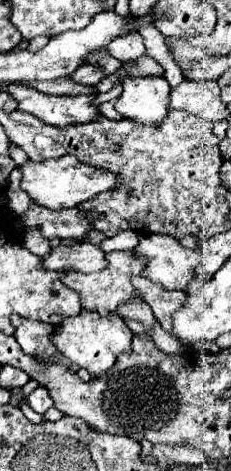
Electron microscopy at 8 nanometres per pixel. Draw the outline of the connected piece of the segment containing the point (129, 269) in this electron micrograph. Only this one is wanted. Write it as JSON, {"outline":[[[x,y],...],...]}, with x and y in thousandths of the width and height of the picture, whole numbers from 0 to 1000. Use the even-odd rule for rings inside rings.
{"outline":[[[476,535],[459,556],[468,556],[468,565],[433,577],[407,577],[407,582],[364,582],[364,577],[329,577],[329,573],[268,573],[268,586],[260,586],[277,607],[294,607],[294,611],[312,611],[320,620],[346,624],[355,654],[407,658],[424,667],[502,662],[519,641],[597,628],[597,620],[580,616],[563,590],[580,582],[615,582],[615,569],[623,569],[623,552],[571,548],[563,535]]]}

